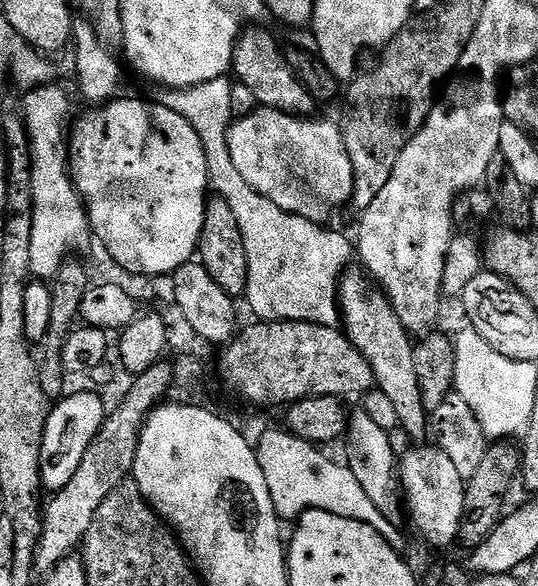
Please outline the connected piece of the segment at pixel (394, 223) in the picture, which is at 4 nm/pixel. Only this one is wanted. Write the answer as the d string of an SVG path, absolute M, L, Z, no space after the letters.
M454 88L450 93L441 97L440 103L430 111L430 117L426 120L426 124L415 136L410 139L408 146L404 146L404 150L400 154L400 158L396 158L396 166L392 170L392 178L388 178L384 190L380 190L380 194L376 194L376 198L372 198L372 206L361 209L360 216L362 221L358 224L358 238L356 236L356 256L360 261L361 267L364 269L371 281L390 299L392 310L396 312L396 318L400 320L406 331L411 334L426 334L431 331L430 328L438 320L438 311L444 303L444 295L442 283L444 282L446 255L449 252L450 243L453 242L456 235L456 227L453 222L453 204L458 196L469 193L476 186L479 187L485 178L485 171L488 170L488 164L492 158L499 155L498 147L500 146L500 126L504 122L502 114L502 96L494 88Z

